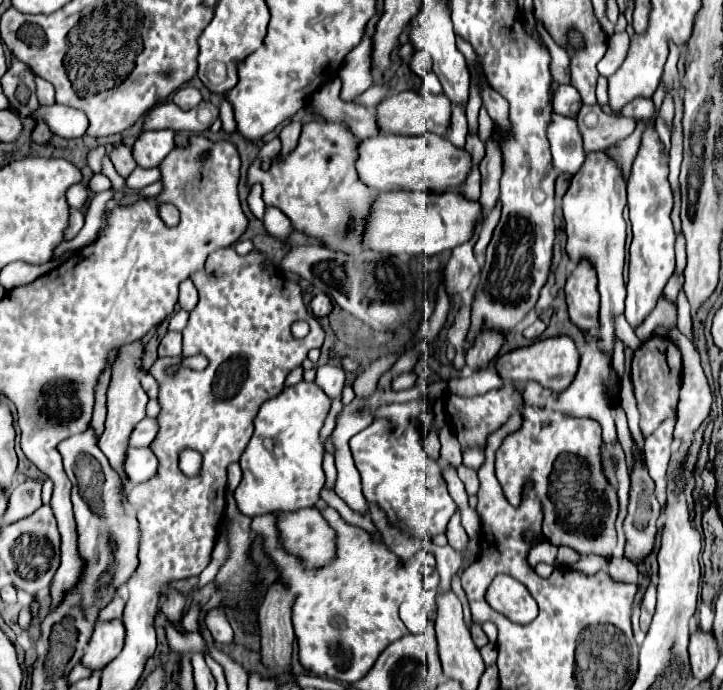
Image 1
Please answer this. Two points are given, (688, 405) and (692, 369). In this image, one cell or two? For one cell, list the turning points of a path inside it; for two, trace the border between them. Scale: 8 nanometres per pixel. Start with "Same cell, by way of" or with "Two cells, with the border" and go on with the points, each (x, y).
Same cell, by way of (698, 386)

